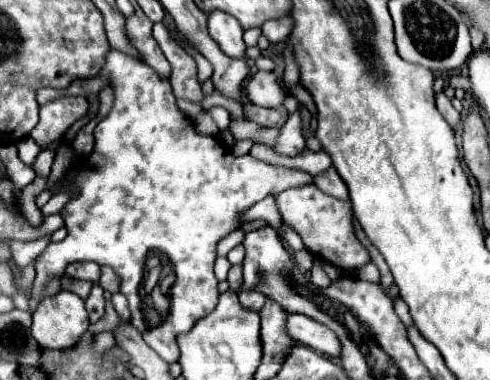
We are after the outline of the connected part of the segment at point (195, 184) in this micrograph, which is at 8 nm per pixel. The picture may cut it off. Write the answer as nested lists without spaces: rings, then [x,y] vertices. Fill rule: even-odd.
[[[110,50],[108,62],[100,76],[110,78],[116,102],[112,112],[96,126],[94,152],[86,158],[82,168],[76,168],[74,182],[78,184],[78,194],[64,206],[62,216],[68,228],[68,236],[62,242],[52,242],[44,256],[36,260],[36,280],[32,286],[32,296],[40,296],[44,284],[52,276],[64,274],[66,266],[72,262],[92,260],[100,266],[110,266],[120,278],[120,290],[130,302],[132,326],[136,326],[146,344],[166,362],[178,360],[176,336],[192,330],[192,326],[208,316],[218,304],[218,280],[214,276],[216,244],[230,232],[242,226],[240,214],[252,208],[258,200],[268,194],[282,192],[300,184],[312,184],[312,176],[300,170],[284,170],[280,166],[268,166],[252,156],[234,156],[224,144],[214,136],[202,136],[194,130],[190,120],[178,110],[172,86],[166,78],[160,78],[152,66],[146,66],[140,60],[126,58],[118,50]],[[152,248],[158,248],[170,262],[176,274],[176,280],[168,294],[168,314],[144,316],[140,284],[144,278],[144,262]]]

